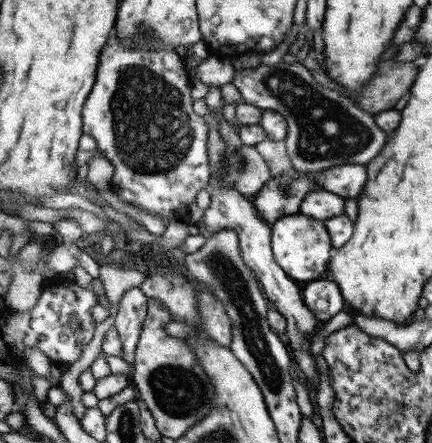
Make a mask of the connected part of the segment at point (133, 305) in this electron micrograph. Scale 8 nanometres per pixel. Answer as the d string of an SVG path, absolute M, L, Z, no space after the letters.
M134 288L124 296L120 313L114 327L119 330L124 351L123 359L131 370L136 367L137 349L149 316L150 298L140 288Z

